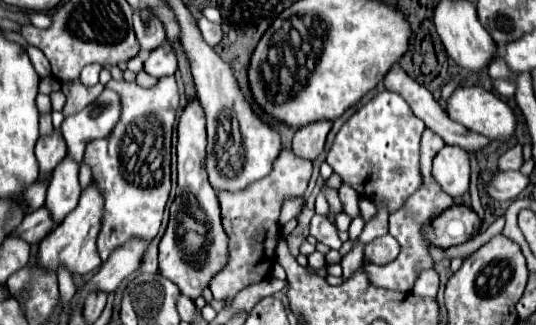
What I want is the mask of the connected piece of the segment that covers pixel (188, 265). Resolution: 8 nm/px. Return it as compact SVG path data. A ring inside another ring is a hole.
M188 101L178 123L178 189L170 205L170 221L160 241L160 273L170 279L182 295L196 299L210 279L226 265L228 237L220 223L218 197L204 171L206 159L206 119L200 103Z

